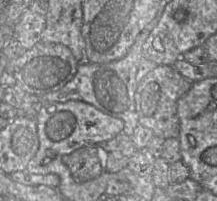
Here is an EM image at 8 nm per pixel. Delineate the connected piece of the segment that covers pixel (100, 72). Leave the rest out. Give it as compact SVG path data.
M150 23L138 35L128 54L120 60L108 64L80 62L75 76L65 86L57 91L39 96L42 99L42 104L64 103L69 100L84 101L109 116L121 119L124 122L122 133L132 136L135 128L139 125L134 98L138 86L136 76L143 58L142 47L152 27L153 23Z

